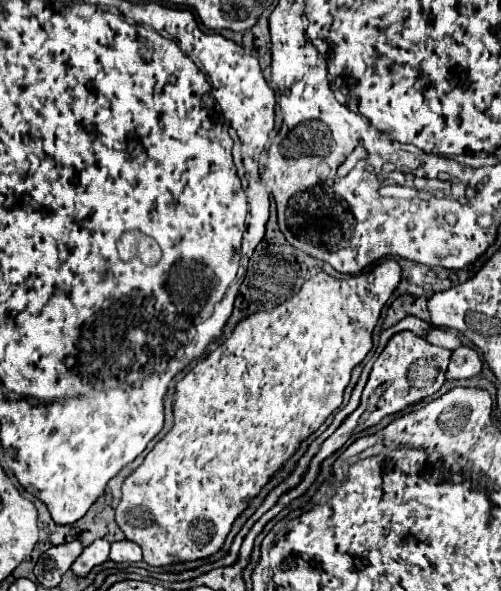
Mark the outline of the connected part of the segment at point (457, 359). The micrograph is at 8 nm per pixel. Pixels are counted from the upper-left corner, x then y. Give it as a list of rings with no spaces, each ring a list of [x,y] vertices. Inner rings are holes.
[[[460,346],[452,352],[450,362],[448,362],[448,370],[446,370],[446,378],[472,378],[476,374],[480,374],[482,370],[482,362],[480,356],[476,354],[476,350],[468,348],[468,346]]]

